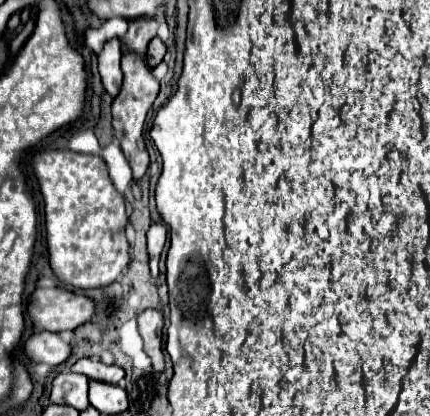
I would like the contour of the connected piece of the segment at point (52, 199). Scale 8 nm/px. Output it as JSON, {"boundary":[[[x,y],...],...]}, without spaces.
{"boundary":[[[49,149],[33,155],[33,171],[45,199],[49,265],[55,277],[77,289],[111,285],[129,263],[125,237],[129,217],[125,199],[113,187],[105,161],[99,155]]]}

